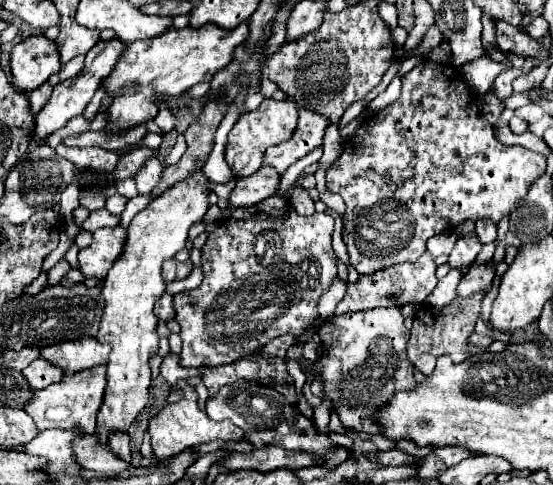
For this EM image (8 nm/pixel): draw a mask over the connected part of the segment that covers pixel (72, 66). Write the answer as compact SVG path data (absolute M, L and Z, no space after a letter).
M75 56L67 64L63 64L63 68L57 74L53 74L53 78L49 78L49 82L55 86L55 84L59 84L59 82L63 82L67 78L77 76L83 70L83 62L85 62L85 56Z

